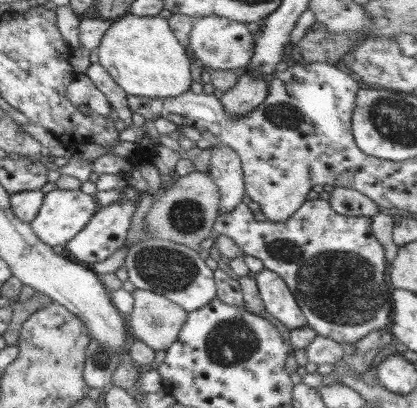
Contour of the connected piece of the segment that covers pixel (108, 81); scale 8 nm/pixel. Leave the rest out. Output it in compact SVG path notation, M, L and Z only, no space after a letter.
M91 63L87 67L86 75L95 88L106 97L112 110L117 112L118 117L125 122L126 128L133 126L132 112L127 108L127 94L111 79L105 68L99 63Z

